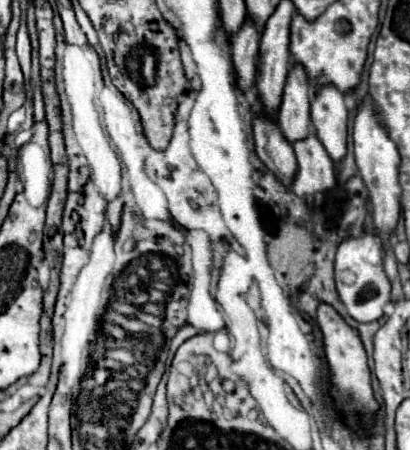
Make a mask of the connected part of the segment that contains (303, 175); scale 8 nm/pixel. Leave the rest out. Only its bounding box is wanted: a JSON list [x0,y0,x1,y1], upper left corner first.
[292,133,336,197]

